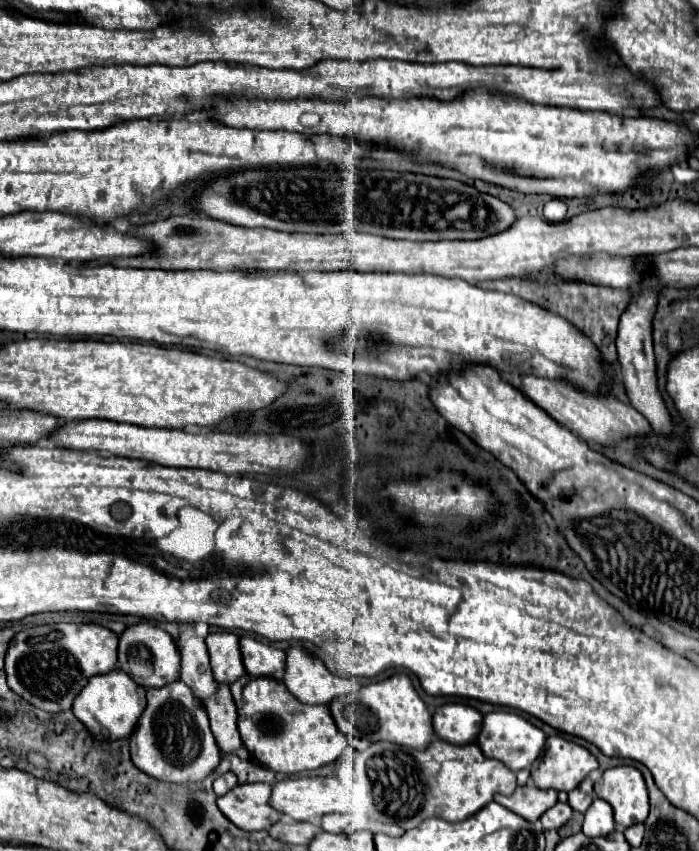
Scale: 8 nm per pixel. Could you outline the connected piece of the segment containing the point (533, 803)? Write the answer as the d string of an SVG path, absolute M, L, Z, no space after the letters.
M534 784L518 786L512 796L496 794L496 802L506 806L508 810L516 812L518 816L526 818L528 822L536 822L548 808L552 808L558 802L558 792L556 790L542 790L536 788Z

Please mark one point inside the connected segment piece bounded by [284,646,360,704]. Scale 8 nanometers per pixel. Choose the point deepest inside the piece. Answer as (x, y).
(307, 678)

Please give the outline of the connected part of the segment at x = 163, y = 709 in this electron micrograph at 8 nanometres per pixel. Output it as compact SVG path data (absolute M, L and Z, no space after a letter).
M170 682L162 688L146 690L148 706L140 716L132 736L130 752L136 768L164 782L198 782L204 780L220 762L220 748L210 730L208 714L202 702L182 682Z

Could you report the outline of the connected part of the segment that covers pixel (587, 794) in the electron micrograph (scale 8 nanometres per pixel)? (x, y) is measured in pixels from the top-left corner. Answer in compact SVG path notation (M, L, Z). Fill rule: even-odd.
M586 778L584 782L580 782L580 786L576 786L576 790L568 792L568 804L572 806L572 810L578 812L586 812L588 806L594 800L594 790L592 790L592 780Z

